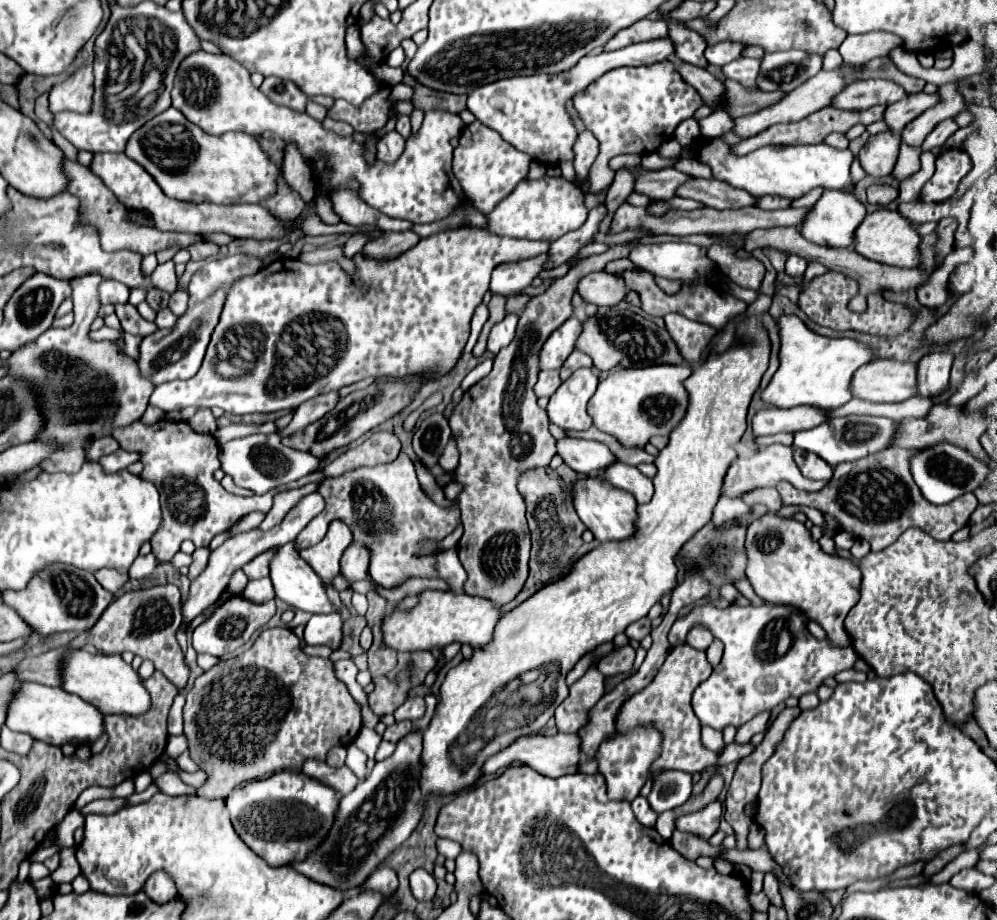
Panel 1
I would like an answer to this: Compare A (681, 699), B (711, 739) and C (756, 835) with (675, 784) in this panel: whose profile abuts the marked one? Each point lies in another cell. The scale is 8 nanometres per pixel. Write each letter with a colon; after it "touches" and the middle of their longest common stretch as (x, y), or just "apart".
A: touches (680, 769)
B: apart
C: apart

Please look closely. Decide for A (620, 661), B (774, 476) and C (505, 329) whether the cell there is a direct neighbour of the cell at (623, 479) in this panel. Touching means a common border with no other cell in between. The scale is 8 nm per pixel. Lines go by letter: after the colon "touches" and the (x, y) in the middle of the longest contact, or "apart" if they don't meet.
A: apart
B: apart
C: apart

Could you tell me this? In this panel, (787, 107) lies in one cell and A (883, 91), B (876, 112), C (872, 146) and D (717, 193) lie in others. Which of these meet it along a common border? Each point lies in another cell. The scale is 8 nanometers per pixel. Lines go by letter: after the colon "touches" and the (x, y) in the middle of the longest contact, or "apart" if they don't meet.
A: touches (836, 94)
B: touches (786, 122)
C: apart
D: apart

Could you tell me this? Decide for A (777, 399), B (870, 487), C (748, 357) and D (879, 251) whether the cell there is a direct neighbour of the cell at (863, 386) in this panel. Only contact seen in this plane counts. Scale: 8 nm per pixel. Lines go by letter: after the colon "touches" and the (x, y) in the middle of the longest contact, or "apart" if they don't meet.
A: touches (854, 374)
B: apart
C: apart
D: apart

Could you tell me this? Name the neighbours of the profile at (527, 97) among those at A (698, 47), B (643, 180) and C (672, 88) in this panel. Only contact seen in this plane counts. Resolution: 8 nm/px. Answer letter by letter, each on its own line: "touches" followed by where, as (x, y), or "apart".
A: touches (673, 42)
B: apart
C: touches (614, 68)

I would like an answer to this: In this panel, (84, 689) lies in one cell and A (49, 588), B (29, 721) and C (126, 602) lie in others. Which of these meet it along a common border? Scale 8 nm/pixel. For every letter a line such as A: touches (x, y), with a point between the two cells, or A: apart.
A: apart
B: touches (83, 700)
C: touches (111, 654)

